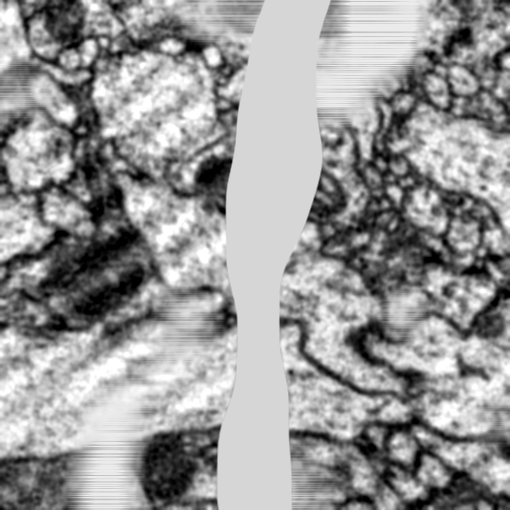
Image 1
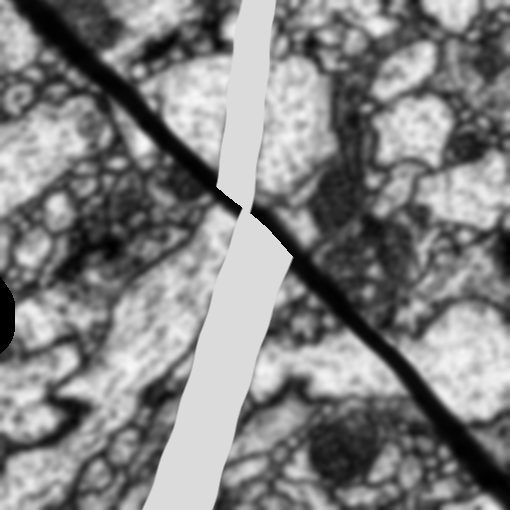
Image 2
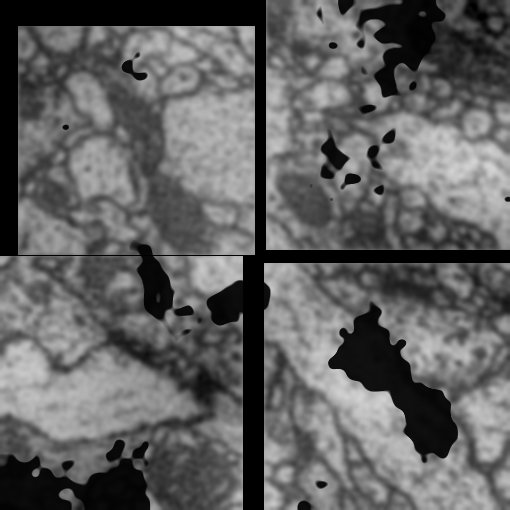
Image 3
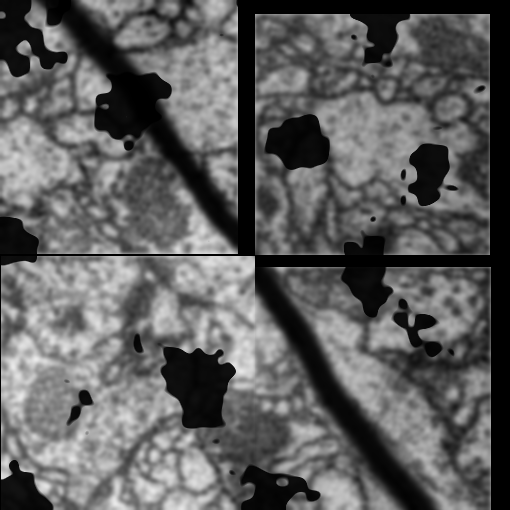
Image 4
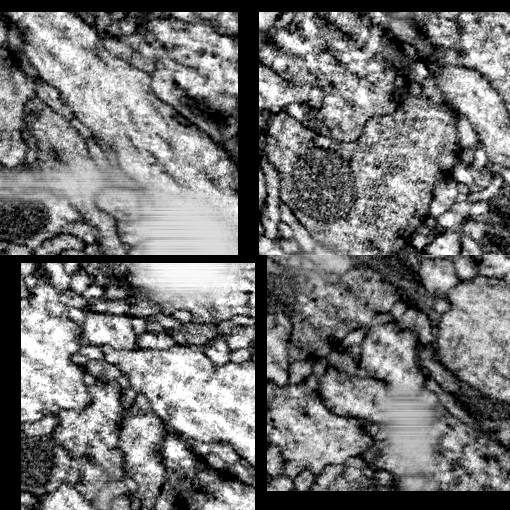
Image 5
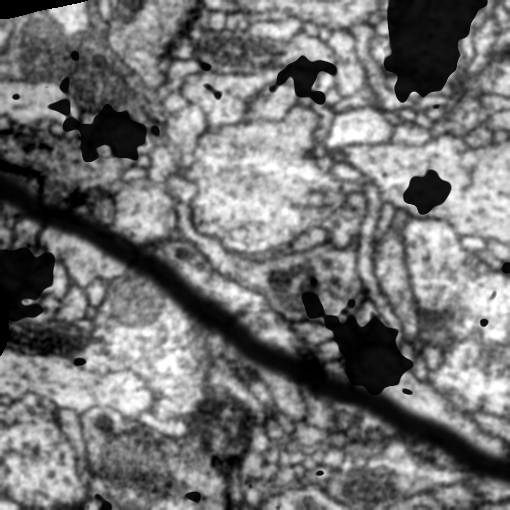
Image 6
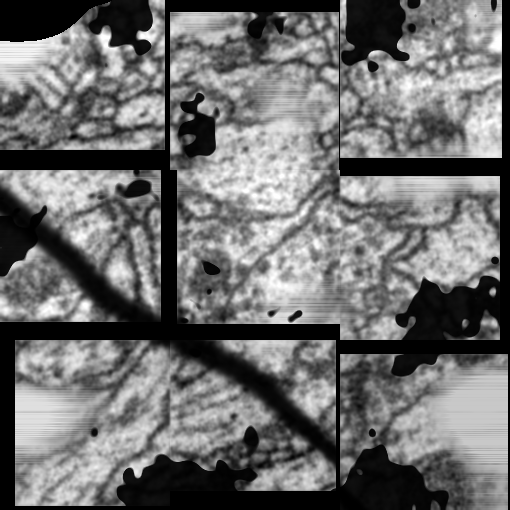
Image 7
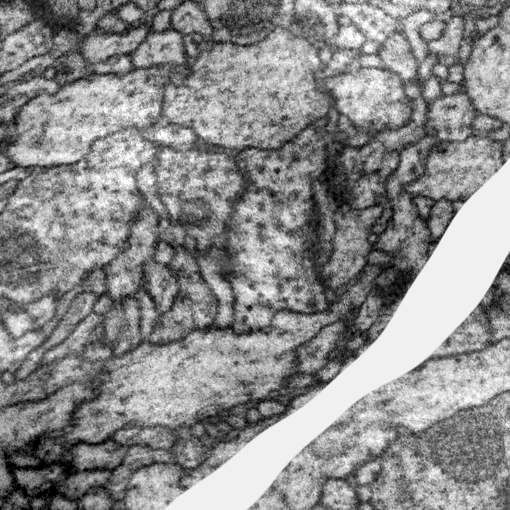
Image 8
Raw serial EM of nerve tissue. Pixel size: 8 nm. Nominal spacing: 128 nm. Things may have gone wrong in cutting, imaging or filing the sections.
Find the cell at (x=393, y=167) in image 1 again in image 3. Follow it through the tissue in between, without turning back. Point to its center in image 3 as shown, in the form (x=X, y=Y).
(x=410, y=199)

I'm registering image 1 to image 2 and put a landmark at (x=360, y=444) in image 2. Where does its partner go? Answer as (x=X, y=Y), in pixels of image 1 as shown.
(x=155, y=473)

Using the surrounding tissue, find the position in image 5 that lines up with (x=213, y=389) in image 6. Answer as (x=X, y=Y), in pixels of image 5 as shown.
(x=405, y=112)

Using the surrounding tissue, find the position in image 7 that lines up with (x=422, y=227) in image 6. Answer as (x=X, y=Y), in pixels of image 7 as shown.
(x=82, y=224)

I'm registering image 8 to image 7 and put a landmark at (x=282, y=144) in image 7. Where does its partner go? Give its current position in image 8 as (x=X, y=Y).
(x=278, y=56)

